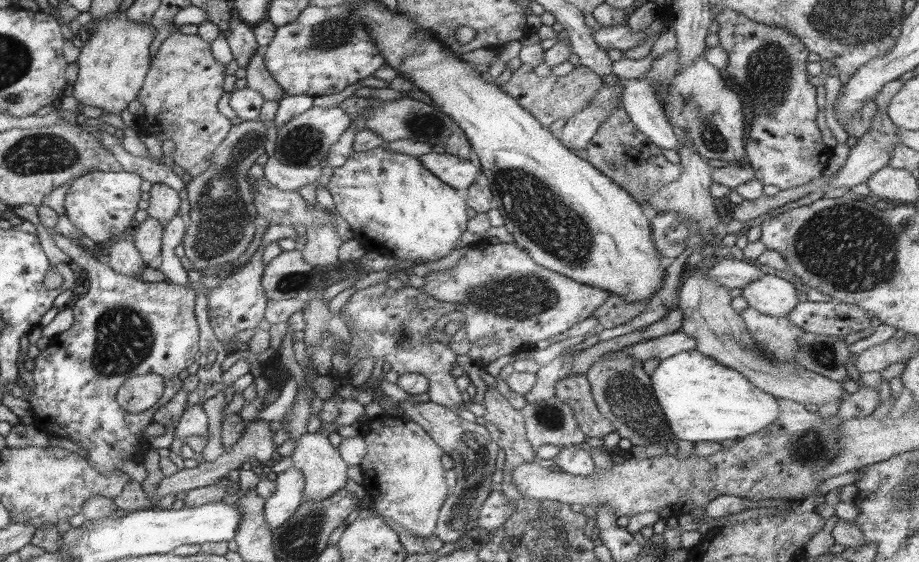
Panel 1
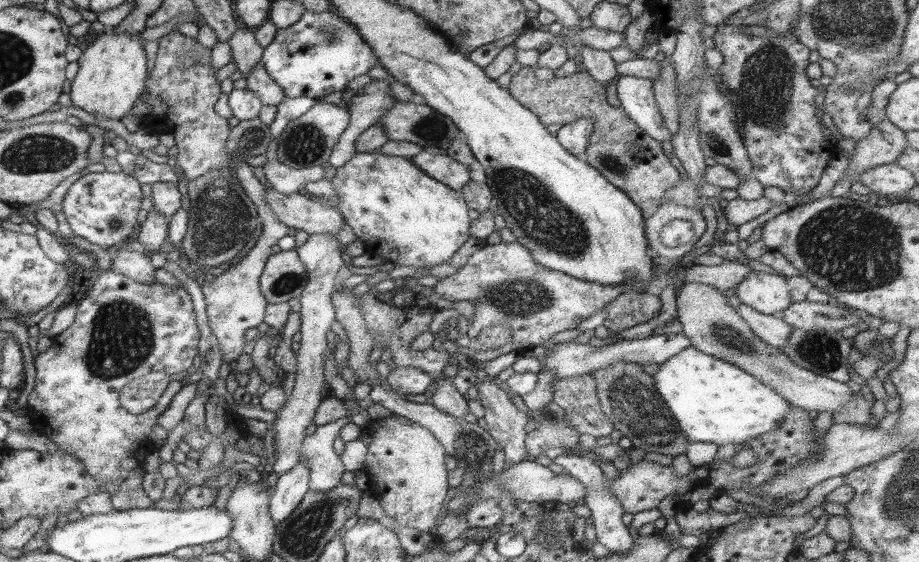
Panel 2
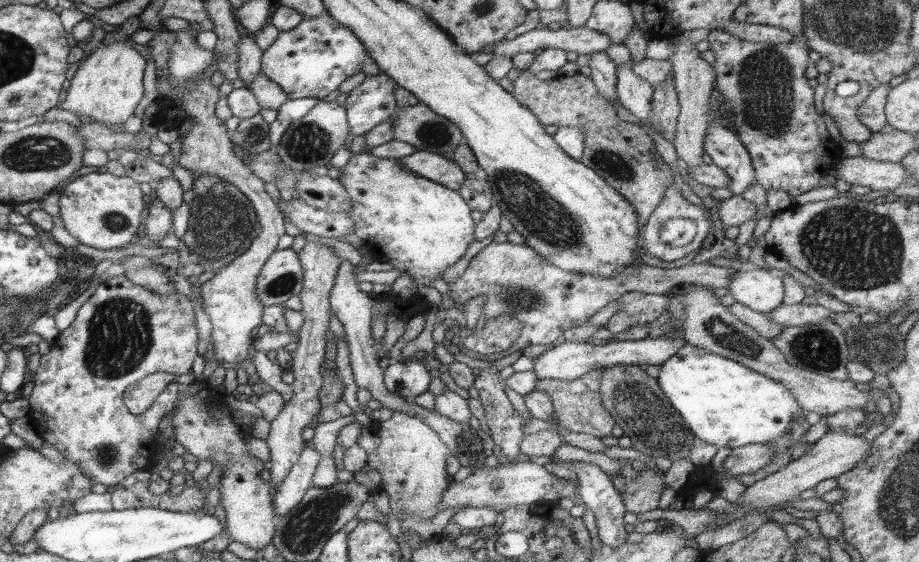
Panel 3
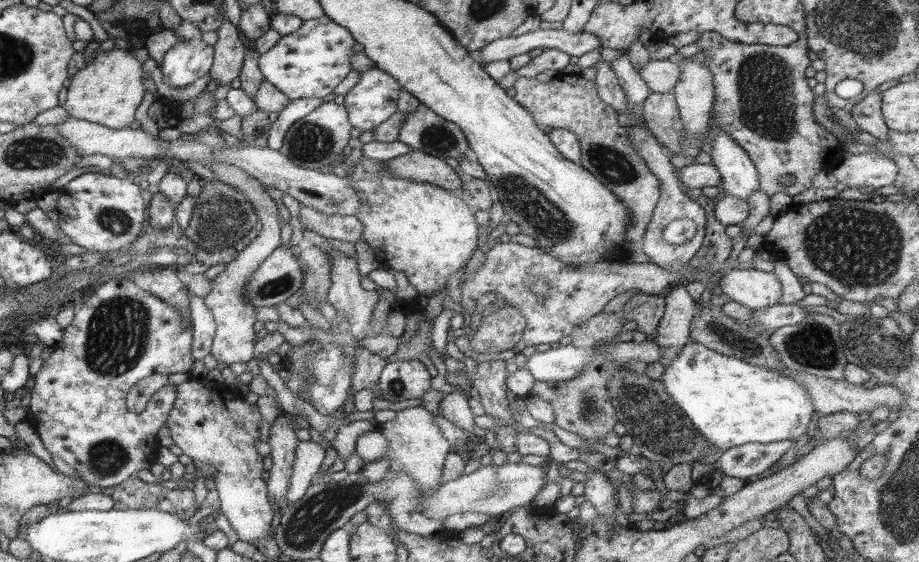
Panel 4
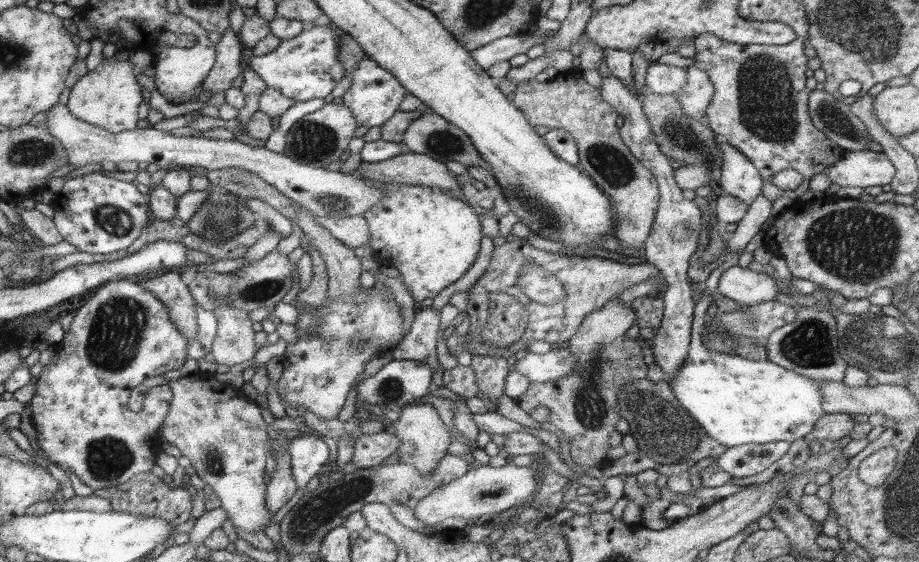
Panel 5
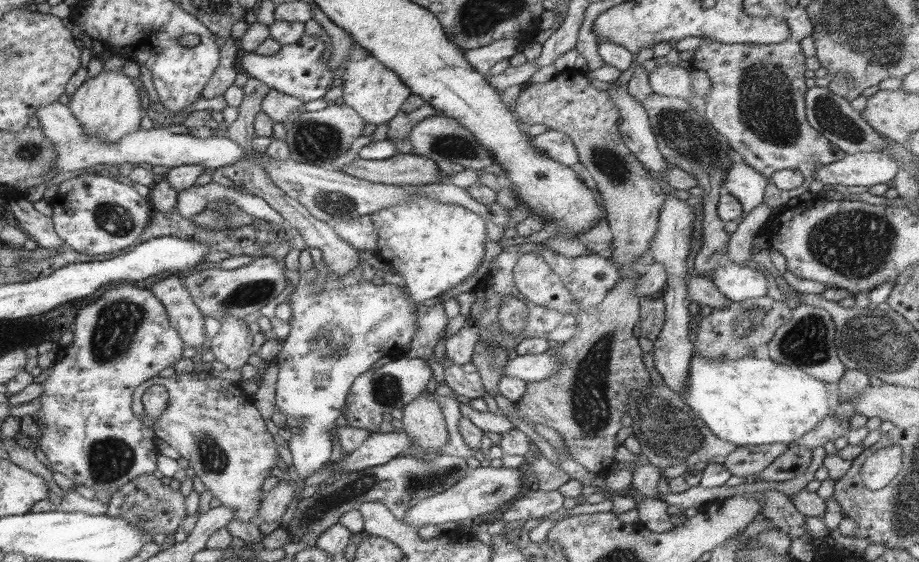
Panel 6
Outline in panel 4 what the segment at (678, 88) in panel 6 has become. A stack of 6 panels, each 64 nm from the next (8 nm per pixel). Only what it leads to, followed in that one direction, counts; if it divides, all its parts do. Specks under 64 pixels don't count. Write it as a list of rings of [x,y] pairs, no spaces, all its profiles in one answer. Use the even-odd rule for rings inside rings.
[[[649,60],[645,66],[637,70],[645,84],[651,88],[651,92],[669,92],[675,88],[681,70],[677,64],[669,60]]]

